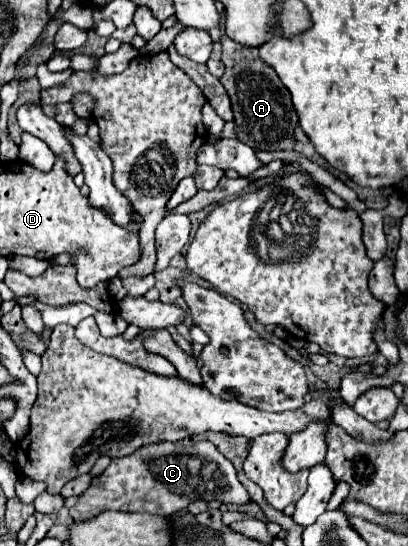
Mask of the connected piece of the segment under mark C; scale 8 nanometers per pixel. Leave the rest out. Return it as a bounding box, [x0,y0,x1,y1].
[69,442,249,520]

